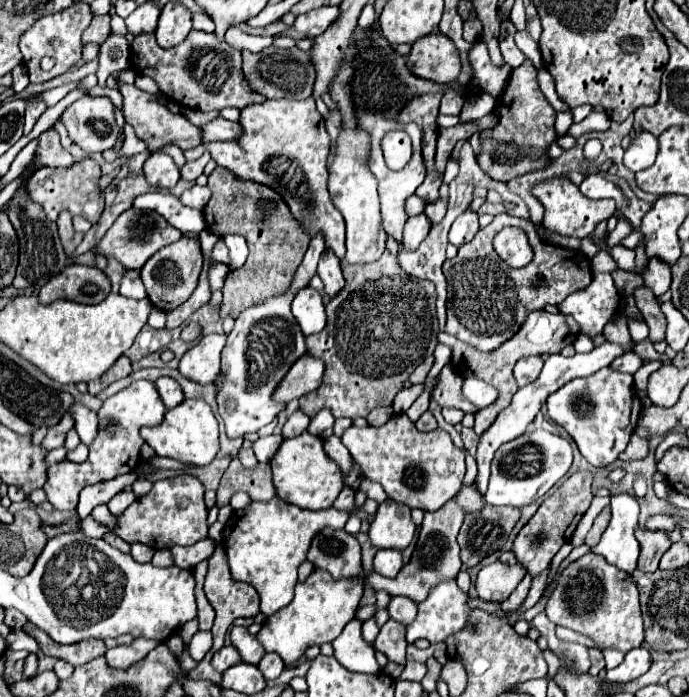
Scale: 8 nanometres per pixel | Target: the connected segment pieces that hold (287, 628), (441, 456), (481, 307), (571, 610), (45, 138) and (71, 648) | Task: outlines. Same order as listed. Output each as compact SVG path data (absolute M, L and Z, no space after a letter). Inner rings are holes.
M314 569L314 573L306 581L296 585L292 603L288 603L284 609L276 611L272 617L266 619L256 639L264 645L266 651L278 653L284 665L294 665L302 659L308 647L334 641L334 637L344 629L344 625L356 615L362 591L364 583L360 579L336 581L330 573Z
M394 413L394 417L390 417L380 427L354 427L352 425L350 429L344 431L342 443L346 445L346 449L350 451L354 461L360 465L362 475L366 479L380 483L392 501L404 503L408 507L436 511L436 509L440 509L440 505L444 505L450 497L454 497L458 493L462 479L464 479L464 471L466 471L464 453L452 443L450 435L442 429L434 429L428 433L418 431L406 413Z
M508 213L496 215L488 227L480 229L470 243L458 249L454 259L444 261L444 275L448 281L448 321L444 331L480 351L500 347L520 329L528 313L544 309L548 303L562 303L570 293L584 289L592 277L584 253L542 241L530 219L518 219ZM508 225L526 231L534 249L532 263L522 269L510 269L492 247L494 235Z
M594 553L582 555L560 573L556 589L548 597L546 615L552 623L590 637L600 651L616 649L628 653L644 641L636 583L628 573L616 569L604 557Z
M48 129L42 133L38 141L38 167L48 165L48 167L68 167L74 163L74 157L60 145L60 137L54 129Z
M26 623L26 633L32 635L40 643L40 649L46 655L66 659L74 667L84 665L84 663L88 663L88 661L92 661L92 659L106 653L104 641L100 641L100 639L84 639L84 641L78 641L78 643L72 643L72 645L60 645L60 643L52 641L48 637L48 633L34 629L34 625L30 625L30 623Z

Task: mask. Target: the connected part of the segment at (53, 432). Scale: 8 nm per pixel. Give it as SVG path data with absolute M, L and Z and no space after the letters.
M66 413L66 415L60 419L58 425L54 425L54 427L48 429L48 435L46 435L44 441L42 441L42 447L44 447L46 451L52 451L52 449L56 449L56 447L62 447L62 445L64 445L64 439L66 439L66 433L68 433L72 427L74 427L74 417L72 417L70 413Z

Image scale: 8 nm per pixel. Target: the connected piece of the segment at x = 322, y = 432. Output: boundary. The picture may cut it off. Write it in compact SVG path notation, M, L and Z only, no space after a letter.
M322 409L318 415L312 417L312 421L308 425L308 433L322 437L322 439L328 439L332 435L332 425L334 425L332 413L328 409Z

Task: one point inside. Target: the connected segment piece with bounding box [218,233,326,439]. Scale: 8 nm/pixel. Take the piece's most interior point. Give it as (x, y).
(266, 340)

